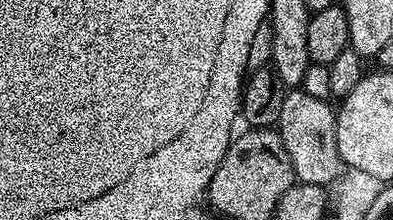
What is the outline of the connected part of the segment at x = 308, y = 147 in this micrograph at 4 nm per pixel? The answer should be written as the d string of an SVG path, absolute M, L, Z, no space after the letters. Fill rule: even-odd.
M291 88L283 95L281 116L277 129L289 160L293 160L293 172L298 181L330 187L344 172L343 157L337 148L336 111L331 110L328 99L317 99L302 88Z

